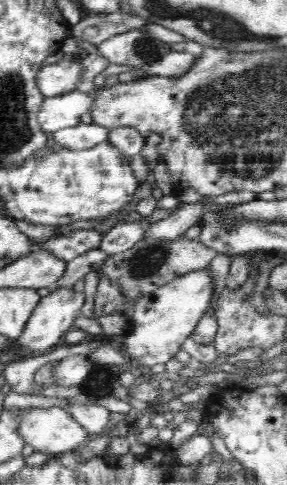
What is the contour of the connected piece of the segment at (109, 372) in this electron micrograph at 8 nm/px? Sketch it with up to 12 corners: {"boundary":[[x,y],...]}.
{"boundary":[[88,359],[78,385],[88,396],[107,396],[116,386],[116,364]]}

